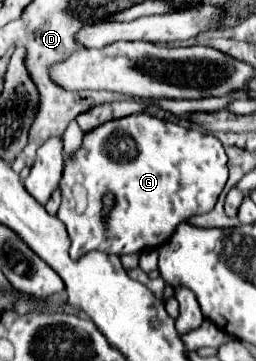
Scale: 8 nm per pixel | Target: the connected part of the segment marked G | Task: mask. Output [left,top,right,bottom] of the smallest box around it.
[57,112,227,260]

